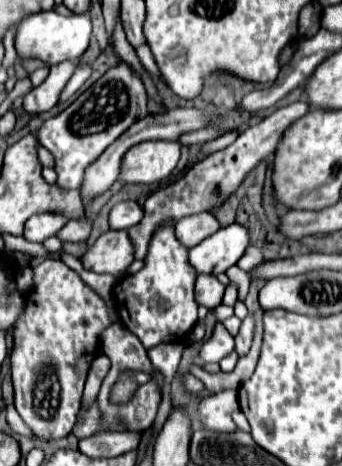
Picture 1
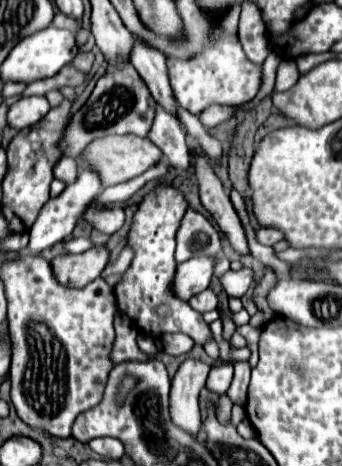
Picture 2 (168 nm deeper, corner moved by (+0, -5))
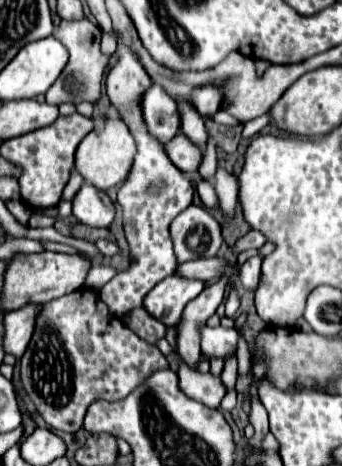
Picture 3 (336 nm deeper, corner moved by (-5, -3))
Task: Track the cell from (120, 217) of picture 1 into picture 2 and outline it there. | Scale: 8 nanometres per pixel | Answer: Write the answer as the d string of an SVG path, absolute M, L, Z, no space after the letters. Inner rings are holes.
M94 204L88 208L88 214L84 214L84 220L88 220L94 228L98 228L100 232L104 232L104 234L114 234L114 232L118 232L120 228L122 228L122 224L124 224L124 218L126 218L126 214L124 214L124 210L122 208L118 208L118 206L114 206L114 208L104 208L104 210L96 210L94 208Z

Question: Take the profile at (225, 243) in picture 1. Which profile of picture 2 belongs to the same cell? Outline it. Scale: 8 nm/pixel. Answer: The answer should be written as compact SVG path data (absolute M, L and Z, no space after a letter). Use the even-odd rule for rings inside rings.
M198 256L188 262L178 264L176 280L174 280L176 296L188 300L194 294L206 290L212 280L214 266L216 266L216 260L212 256Z

